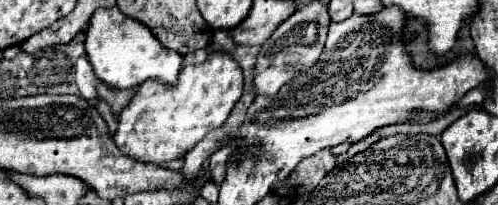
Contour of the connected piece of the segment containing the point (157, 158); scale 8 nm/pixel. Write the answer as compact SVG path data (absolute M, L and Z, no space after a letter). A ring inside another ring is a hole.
M209 51L207 63L181 67L177 83L165 85L147 79L129 107L119 115L115 145L127 157L143 163L165 163L185 155L209 131L219 129L243 93L243 71L225 51Z

